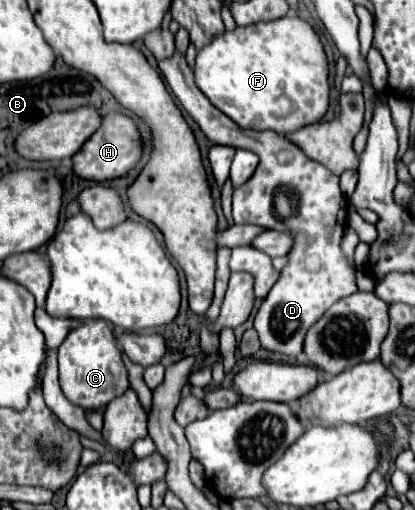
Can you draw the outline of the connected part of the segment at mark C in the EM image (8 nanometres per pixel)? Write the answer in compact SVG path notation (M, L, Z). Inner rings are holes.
M102 319L86 321L82 327L74 329L66 341L58 347L60 363L60 387L66 399L86 411L102 409L112 399L122 395L128 385L128 375L122 363L122 353L118 351L110 325Z

